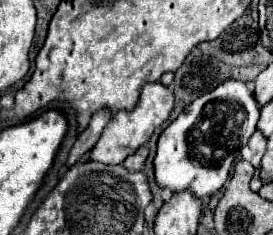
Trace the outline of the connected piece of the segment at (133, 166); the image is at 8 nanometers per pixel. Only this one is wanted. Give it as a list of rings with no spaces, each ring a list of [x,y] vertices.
[[[139,147],[133,155],[129,155],[129,157],[123,161],[123,165],[125,165],[129,171],[141,171],[147,155],[149,155],[149,149],[147,149],[147,147]]]

